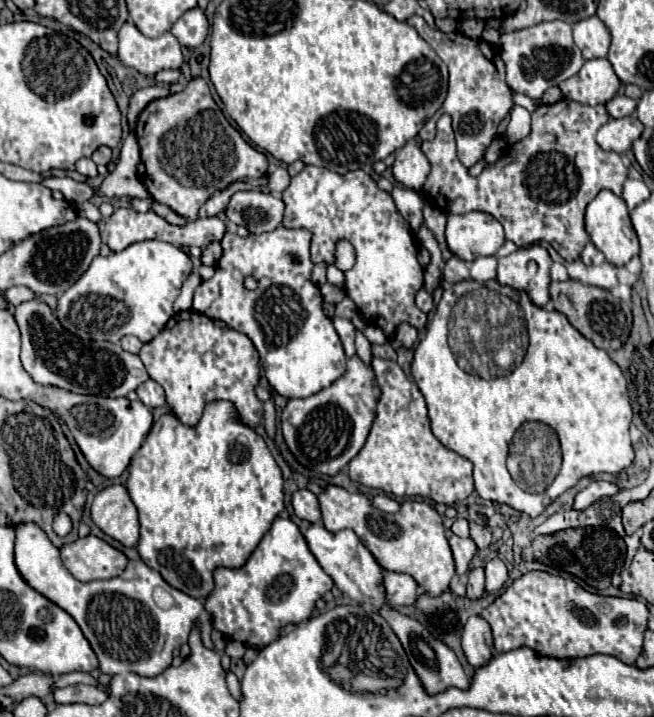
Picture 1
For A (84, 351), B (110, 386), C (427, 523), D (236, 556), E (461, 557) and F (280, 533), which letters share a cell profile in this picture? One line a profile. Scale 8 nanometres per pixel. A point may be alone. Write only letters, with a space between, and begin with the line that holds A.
A B
C
D
E
F

